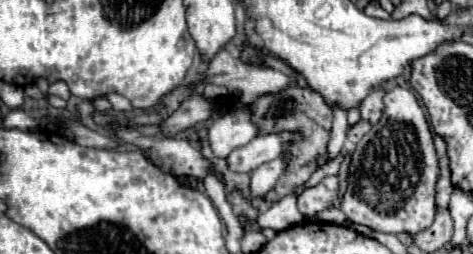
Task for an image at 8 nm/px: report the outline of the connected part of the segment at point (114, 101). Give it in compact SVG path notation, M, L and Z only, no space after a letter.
M109 94L107 100L111 102L111 108L115 112L129 112L131 110L131 102L125 96L121 96L121 94Z

